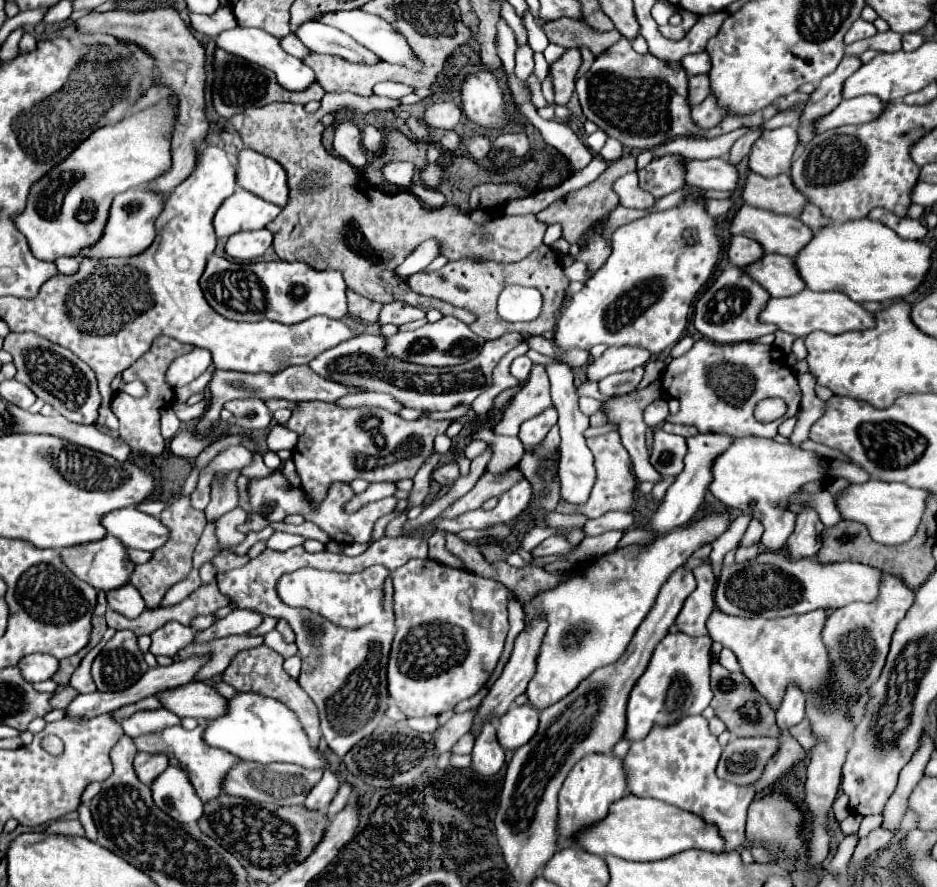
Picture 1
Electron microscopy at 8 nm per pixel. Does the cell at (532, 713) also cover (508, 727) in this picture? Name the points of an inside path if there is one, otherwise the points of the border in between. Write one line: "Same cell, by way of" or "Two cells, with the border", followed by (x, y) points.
Same cell, by way of (521, 716)

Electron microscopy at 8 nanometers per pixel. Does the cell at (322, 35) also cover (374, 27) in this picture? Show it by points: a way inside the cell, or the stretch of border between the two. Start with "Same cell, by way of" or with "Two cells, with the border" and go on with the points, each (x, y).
Two cells, with the border (317, 19), (323, 24), (345, 32), (345, 34), (354, 38), (361, 46), (365, 46), (365, 48), (374, 52), (380, 59)

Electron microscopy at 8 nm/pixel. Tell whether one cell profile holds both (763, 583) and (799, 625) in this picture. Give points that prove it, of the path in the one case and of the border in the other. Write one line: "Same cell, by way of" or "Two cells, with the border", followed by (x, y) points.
Two cells, with the border (716, 607), (721, 612), (731, 616), (743, 618), (756, 618), (760, 616), (766, 619), (801, 615), (813, 610), (825, 609)

